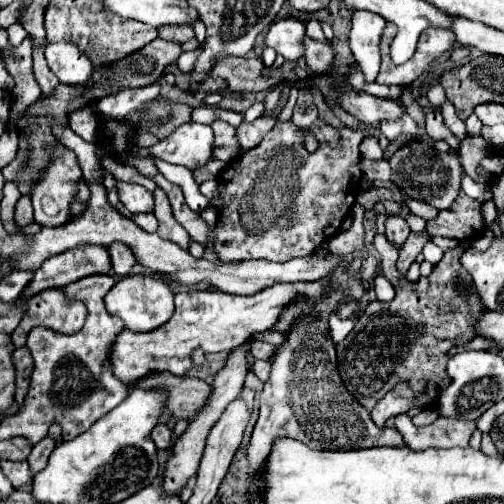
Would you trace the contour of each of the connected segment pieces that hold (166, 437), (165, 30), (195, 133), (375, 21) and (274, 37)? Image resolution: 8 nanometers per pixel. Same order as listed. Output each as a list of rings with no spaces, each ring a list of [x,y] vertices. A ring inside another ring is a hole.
[[[157,425],[155,429],[153,429],[153,441],[155,441],[155,445],[157,445],[157,449],[163,449],[163,451],[167,451],[169,447],[171,447],[171,431],[165,427],[165,425]]]
[[[165,25],[165,27],[159,27],[159,37],[173,41],[177,45],[183,45],[185,41],[193,39],[195,33],[189,25]]]
[[[185,123],[171,137],[147,149],[149,155],[191,171],[203,167],[213,157],[213,129],[201,123]]]
[[[357,11],[353,15],[353,27],[351,27],[351,51],[357,59],[357,63],[363,69],[365,81],[371,83],[377,79],[381,53],[379,53],[379,41],[385,29],[385,19],[377,13],[369,11]]]
[[[279,19],[277,23],[271,23],[265,45],[273,47],[279,55],[283,55],[287,61],[297,61],[303,57],[303,43],[305,39],[305,23],[301,19]]]

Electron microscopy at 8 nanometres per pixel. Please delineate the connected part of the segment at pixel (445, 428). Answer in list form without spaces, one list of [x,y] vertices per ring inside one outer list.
[[[401,413],[395,417],[393,427],[403,435],[403,441],[409,449],[423,451],[429,447],[439,447],[439,449],[467,447],[469,437],[475,431],[475,421],[439,417],[431,425],[417,427],[417,425],[413,425],[413,421],[407,413]]]

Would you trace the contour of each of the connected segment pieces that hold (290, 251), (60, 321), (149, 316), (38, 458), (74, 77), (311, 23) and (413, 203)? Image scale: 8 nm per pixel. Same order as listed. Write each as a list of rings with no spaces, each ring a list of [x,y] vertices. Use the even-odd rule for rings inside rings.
[[[317,119],[311,127],[301,129],[287,123],[277,123],[263,141],[233,159],[219,175],[219,195],[223,207],[219,209],[219,221],[213,229],[213,251],[221,263],[245,261],[245,259],[269,259],[275,263],[285,263],[293,257],[313,255],[315,249],[339,233],[343,219],[349,215],[351,207],[361,193],[363,173],[359,169],[361,153],[359,143],[363,141],[363,131],[359,129],[337,129],[323,119]],[[309,131],[319,141],[315,153],[307,153],[303,133]]]
[[[47,289],[29,299],[29,311],[25,311],[21,323],[13,331],[11,339],[15,347],[23,347],[29,331],[33,327],[49,327],[65,335],[77,333],[87,317],[85,305],[81,301],[69,303],[63,289]]]
[[[133,275],[119,279],[105,297],[105,305],[111,315],[117,315],[125,321],[125,327],[131,331],[153,331],[167,323],[173,315],[173,291],[161,277]]]
[[[45,437],[43,441],[39,441],[39,443],[33,447],[33,451],[31,451],[29,459],[27,459],[31,475],[37,475],[39,471],[43,471],[43,467],[47,465],[49,455],[51,455],[53,449],[55,449],[55,441],[53,441],[51,437]]]
[[[49,43],[45,59],[61,83],[77,85],[91,79],[93,63],[75,43]]]
[[[309,19],[306,23],[306,35],[311,39],[321,41],[323,43],[332,44],[332,42],[328,41],[323,35],[323,29],[321,29],[321,23],[317,21],[317,19]]]
[[[401,193],[404,197],[404,203],[409,207],[411,212],[414,214],[420,216],[425,221],[428,221],[430,219],[433,219],[438,214],[438,209],[433,207],[432,205],[429,205],[429,203],[425,203],[422,201],[417,201],[414,199],[409,199],[405,193]]]

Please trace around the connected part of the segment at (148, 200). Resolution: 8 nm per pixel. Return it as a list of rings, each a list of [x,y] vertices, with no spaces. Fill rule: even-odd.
[[[117,181],[119,199],[131,213],[153,213],[153,195],[141,185],[127,185]]]

